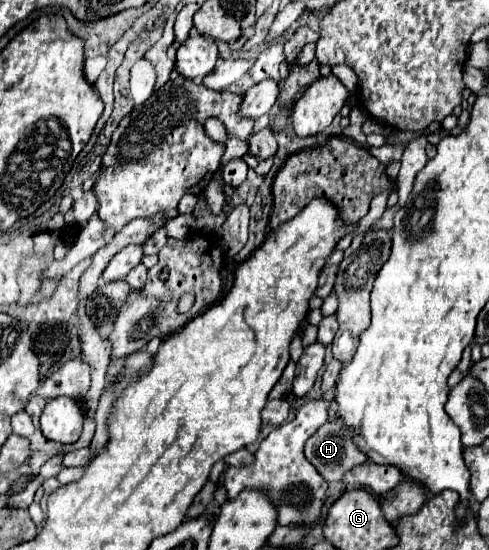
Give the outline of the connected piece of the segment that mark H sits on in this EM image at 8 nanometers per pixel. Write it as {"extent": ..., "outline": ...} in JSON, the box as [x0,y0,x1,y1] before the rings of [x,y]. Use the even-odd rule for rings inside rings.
{"extent":[304,420,366,482],"outline":[[[340,420],[326,422],[322,428],[318,428],[308,438],[304,456],[326,482],[338,482],[350,468],[366,462],[364,454],[356,450],[352,434],[340,428]]]}

